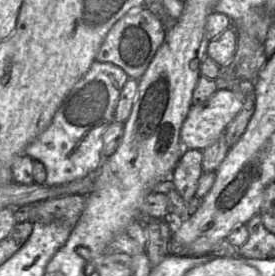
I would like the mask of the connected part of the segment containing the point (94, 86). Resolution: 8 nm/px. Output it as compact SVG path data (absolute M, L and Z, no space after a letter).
M93 61L58 108L50 125L24 150L24 154L44 164L47 174L43 184L65 184L99 168L104 159L103 134L114 121L119 96L128 79L125 71L113 63Z

